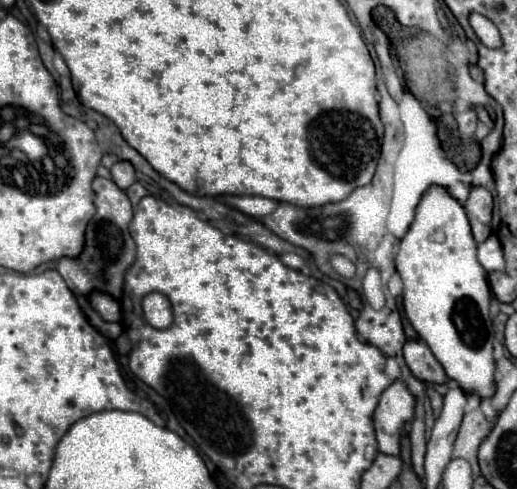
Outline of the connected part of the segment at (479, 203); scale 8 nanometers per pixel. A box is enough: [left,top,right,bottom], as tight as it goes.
[465,187,493,243]

